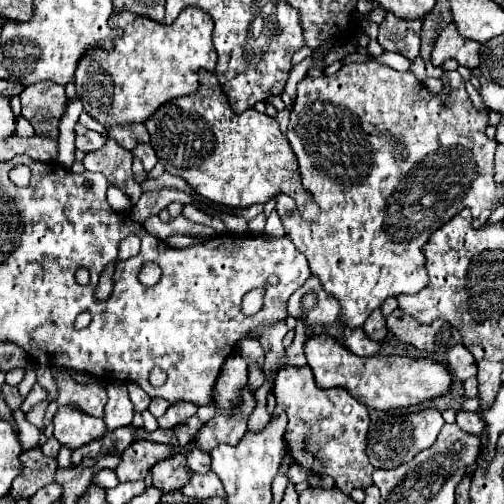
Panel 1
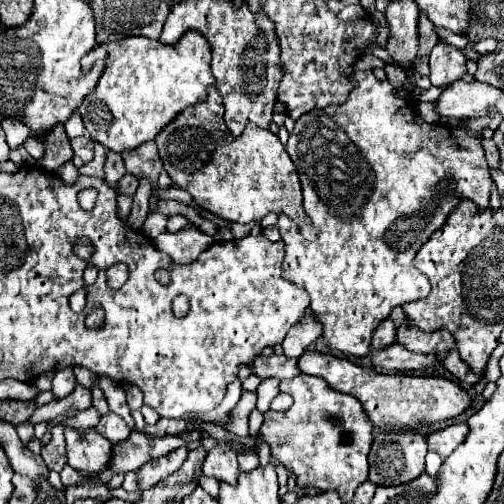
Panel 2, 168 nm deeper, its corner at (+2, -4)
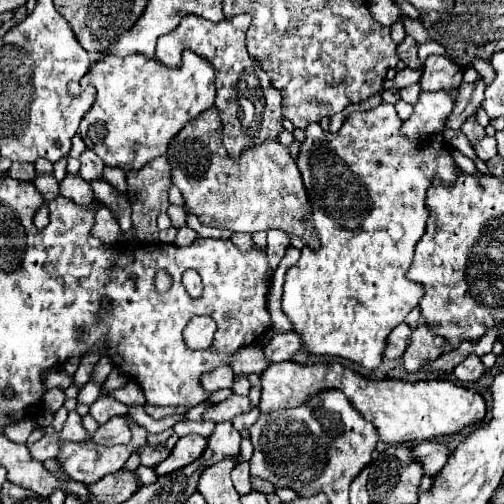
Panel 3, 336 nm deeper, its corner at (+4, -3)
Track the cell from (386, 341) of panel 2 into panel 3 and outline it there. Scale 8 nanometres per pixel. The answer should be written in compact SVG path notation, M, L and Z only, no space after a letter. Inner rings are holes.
M399 324L397 328L393 328L391 334L389 334L389 338L387 338L383 356L385 358L391 358L391 360L401 358L403 356L403 350L407 346L407 338L409 336L411 336L411 328L407 324Z

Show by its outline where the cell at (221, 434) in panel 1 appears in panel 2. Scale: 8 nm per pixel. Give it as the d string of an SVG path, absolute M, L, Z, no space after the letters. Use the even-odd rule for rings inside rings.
M225 443L211 449L203 463L203 475L225 483L237 483L237 453L231 451Z

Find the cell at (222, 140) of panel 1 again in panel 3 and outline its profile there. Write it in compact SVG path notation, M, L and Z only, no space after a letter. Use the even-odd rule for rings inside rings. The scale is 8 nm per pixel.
M211 106L187 122L167 148L173 184L181 190L187 208L205 226L229 228L233 232L279 228L287 234L299 236L311 248L319 246L311 222L307 192L287 146L277 140L267 140L243 150L239 162L235 162L221 144L221 130L219 110L217 106Z

